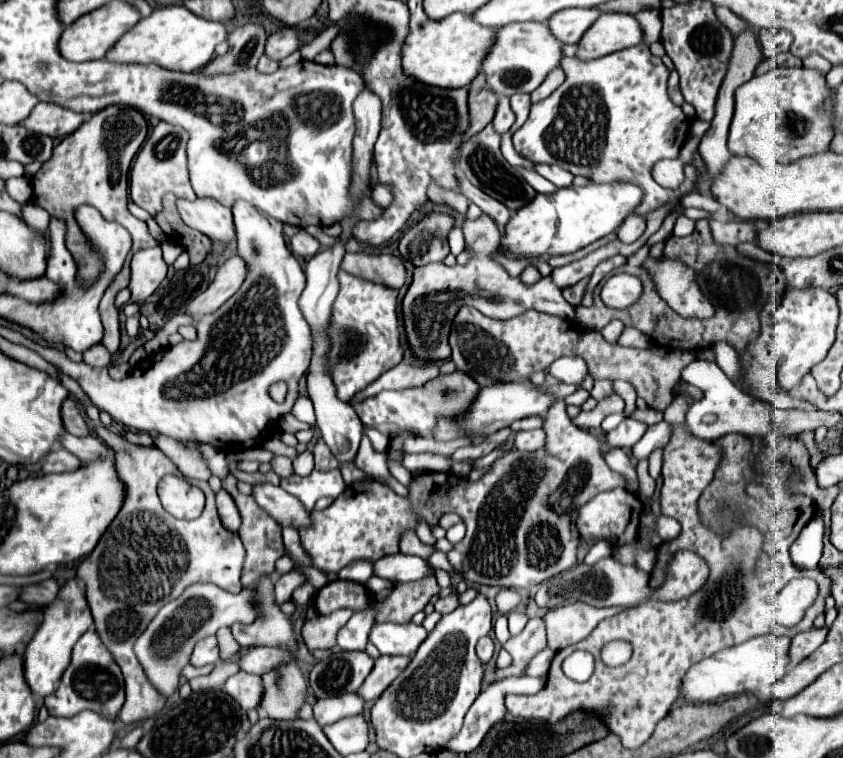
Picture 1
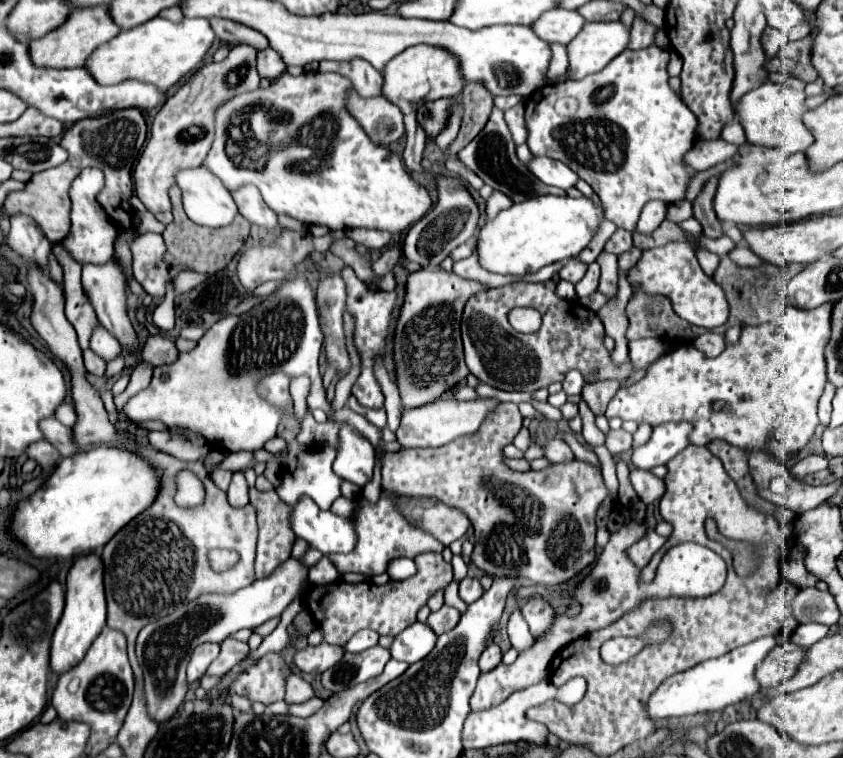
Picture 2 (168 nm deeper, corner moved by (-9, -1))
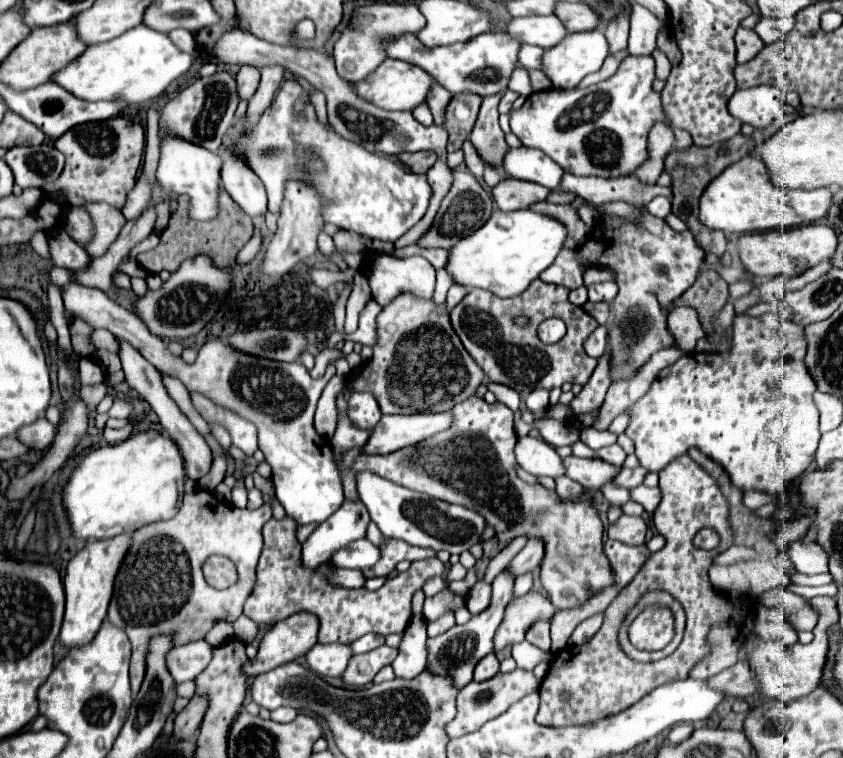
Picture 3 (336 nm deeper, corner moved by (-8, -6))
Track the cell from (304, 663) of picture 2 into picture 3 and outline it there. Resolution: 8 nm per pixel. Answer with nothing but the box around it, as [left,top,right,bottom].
[307,644,353,678]

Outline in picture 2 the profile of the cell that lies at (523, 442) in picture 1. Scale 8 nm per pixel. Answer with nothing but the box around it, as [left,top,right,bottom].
[544,437,574,463]

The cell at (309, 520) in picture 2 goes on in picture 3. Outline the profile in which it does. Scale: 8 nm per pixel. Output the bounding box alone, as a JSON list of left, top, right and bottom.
[331,540,379,570]

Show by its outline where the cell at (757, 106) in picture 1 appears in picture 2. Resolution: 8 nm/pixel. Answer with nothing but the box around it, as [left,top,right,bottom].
[736,81,814,155]

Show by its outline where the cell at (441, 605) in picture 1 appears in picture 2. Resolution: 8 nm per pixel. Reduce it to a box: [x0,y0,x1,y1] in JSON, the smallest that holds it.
[460,577,484,603]

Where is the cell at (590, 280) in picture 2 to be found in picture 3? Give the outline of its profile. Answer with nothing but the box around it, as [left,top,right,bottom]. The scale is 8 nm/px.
[589,282,615,302]

